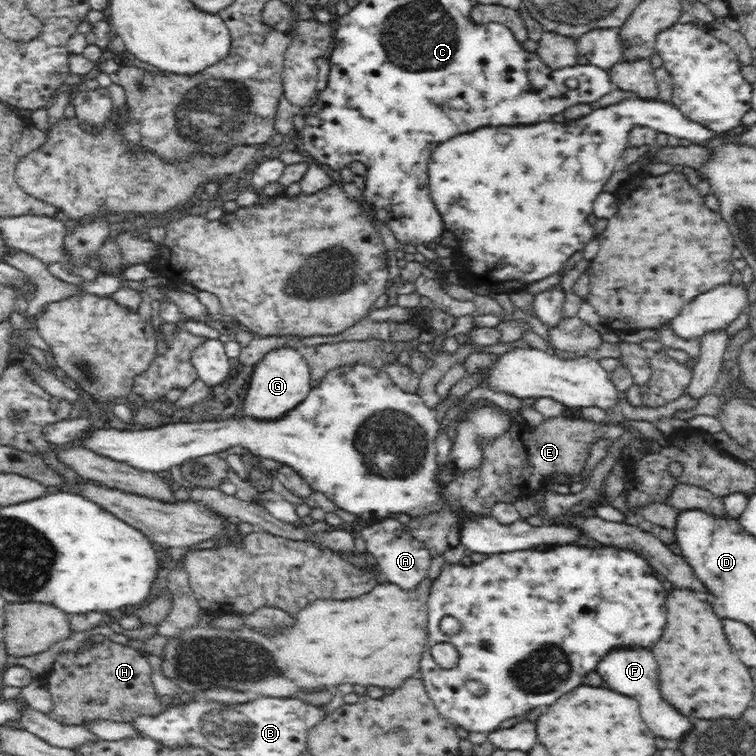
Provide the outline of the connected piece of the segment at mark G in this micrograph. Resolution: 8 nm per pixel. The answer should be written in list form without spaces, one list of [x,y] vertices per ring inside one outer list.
[[[277,348],[271,350],[254,365],[247,396],[244,400],[244,417],[258,422],[278,422],[300,406],[310,396],[311,372],[306,359],[298,349]]]

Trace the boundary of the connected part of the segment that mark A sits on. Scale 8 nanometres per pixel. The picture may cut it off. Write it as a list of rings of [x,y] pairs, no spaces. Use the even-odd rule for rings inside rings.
[[[388,517],[381,519],[380,522],[377,521],[372,526],[366,526],[362,528],[360,536],[365,541],[367,551],[376,558],[377,569],[387,582],[406,591],[411,591],[428,577],[428,569],[432,562],[429,550],[423,542],[416,540],[407,532],[398,518]]]

